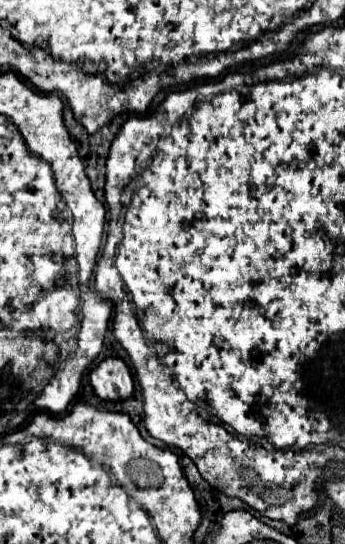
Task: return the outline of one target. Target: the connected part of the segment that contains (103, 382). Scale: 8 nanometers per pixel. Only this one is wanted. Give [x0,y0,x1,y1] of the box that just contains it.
[91,357,133,401]

